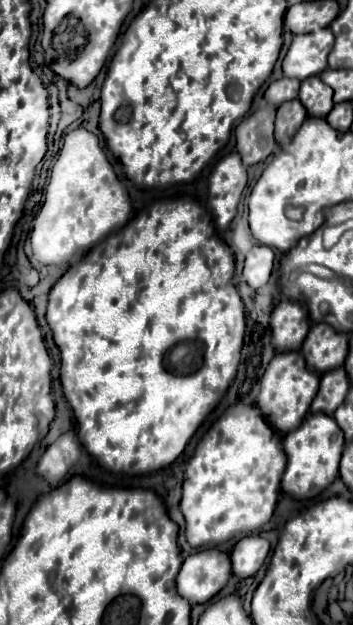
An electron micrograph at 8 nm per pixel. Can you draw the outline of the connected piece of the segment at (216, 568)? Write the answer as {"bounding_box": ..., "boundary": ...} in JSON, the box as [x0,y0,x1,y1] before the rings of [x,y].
{"bounding_box":[177,549,231,605],"boundary":[[[203,549],[185,557],[177,575],[177,591],[191,605],[217,595],[231,577],[229,555],[219,549]]]}

